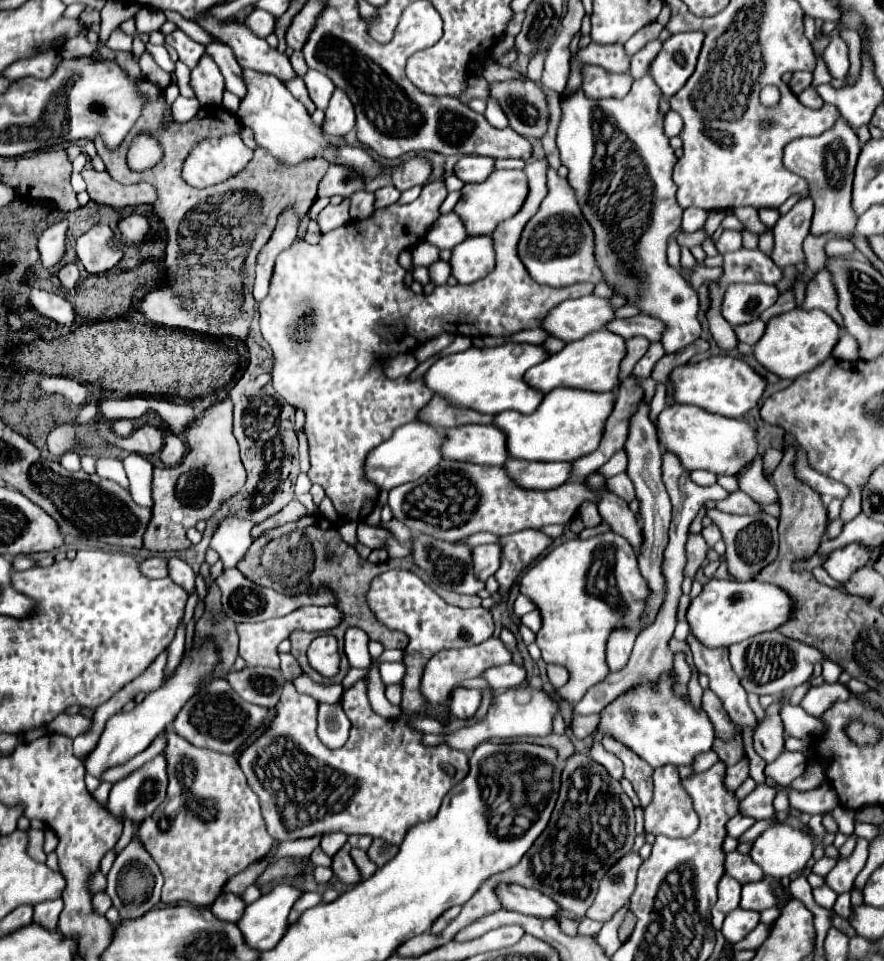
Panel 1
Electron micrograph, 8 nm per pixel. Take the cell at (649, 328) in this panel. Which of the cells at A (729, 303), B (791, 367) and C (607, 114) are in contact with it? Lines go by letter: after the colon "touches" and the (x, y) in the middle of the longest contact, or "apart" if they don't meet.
A: apart
B: apart
C: touches (656, 319)

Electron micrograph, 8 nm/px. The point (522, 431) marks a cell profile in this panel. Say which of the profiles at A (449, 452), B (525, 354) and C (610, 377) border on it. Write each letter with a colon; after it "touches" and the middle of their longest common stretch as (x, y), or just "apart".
A: touches (504, 437)
B: touches (519, 411)
C: touches (577, 389)

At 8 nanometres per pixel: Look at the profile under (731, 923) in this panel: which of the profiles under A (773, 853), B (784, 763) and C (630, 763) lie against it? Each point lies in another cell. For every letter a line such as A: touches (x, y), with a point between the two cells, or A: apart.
A: apart
B: apart
C: apart

